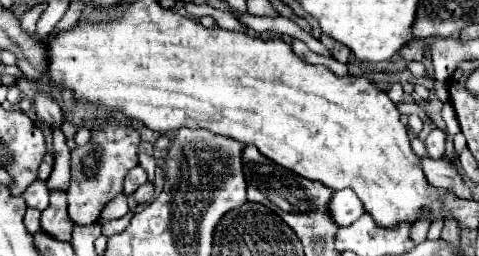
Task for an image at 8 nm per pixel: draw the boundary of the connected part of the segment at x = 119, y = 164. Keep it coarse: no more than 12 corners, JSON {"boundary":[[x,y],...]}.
{"boundary":[[97,122],[71,152],[69,218],[95,224],[137,166],[139,132]]}

